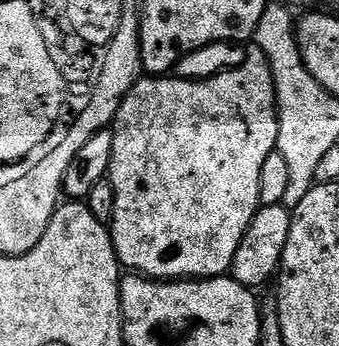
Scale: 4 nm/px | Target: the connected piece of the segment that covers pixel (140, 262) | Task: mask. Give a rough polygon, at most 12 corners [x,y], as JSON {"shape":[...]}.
{"shape":[[268,56],[141,76],[111,123],[117,261],[228,275],[277,149]]}

